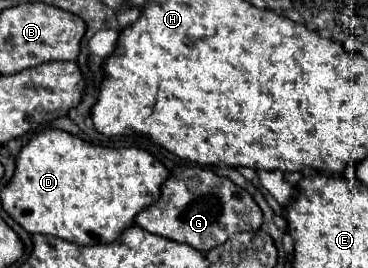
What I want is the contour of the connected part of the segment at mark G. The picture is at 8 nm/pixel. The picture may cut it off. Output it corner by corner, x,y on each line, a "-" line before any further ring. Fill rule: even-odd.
201,166
175,168
161,186
161,198
139,212
135,220
137,226
151,234
189,244
201,252
209,252
235,232
259,230
261,222
261,208
247,190

